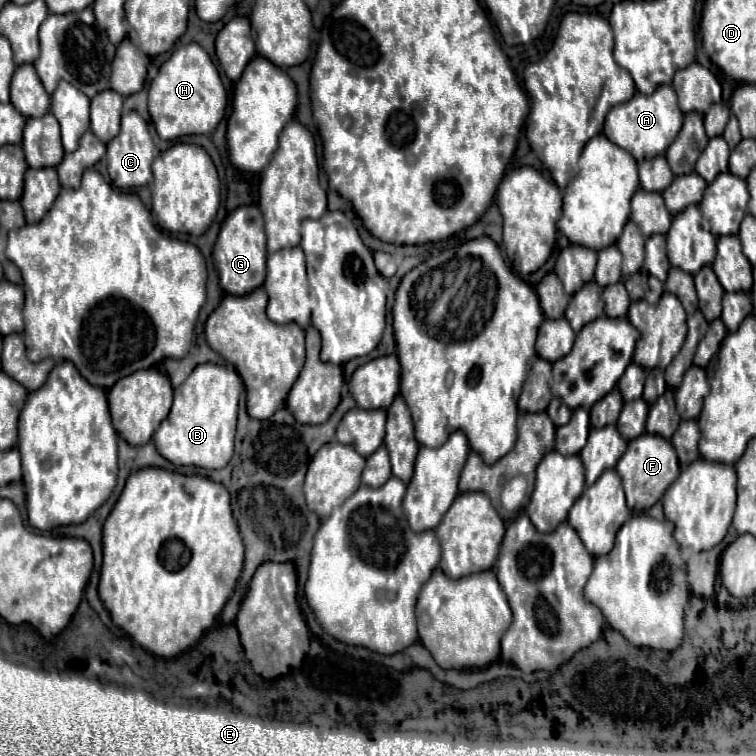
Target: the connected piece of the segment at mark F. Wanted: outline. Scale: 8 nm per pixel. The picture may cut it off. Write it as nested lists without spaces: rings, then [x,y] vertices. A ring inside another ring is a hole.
[[[645,433],[641,437],[637,437],[635,441],[629,441],[629,447],[627,447],[625,455],[619,459],[615,469],[623,479],[627,507],[633,511],[643,511],[643,509],[649,509],[651,505],[655,505],[663,497],[665,489],[677,479],[679,461],[673,451],[673,445],[667,439]]]

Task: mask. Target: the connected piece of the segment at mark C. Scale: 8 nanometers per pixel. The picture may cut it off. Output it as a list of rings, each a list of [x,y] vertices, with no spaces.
[[[137,111],[125,113],[121,117],[121,133],[107,145],[107,169],[109,169],[111,181],[119,189],[149,185],[153,179],[153,173],[151,173],[153,157],[155,157],[155,145],[153,145],[153,139],[149,135],[147,123],[139,117]]]

